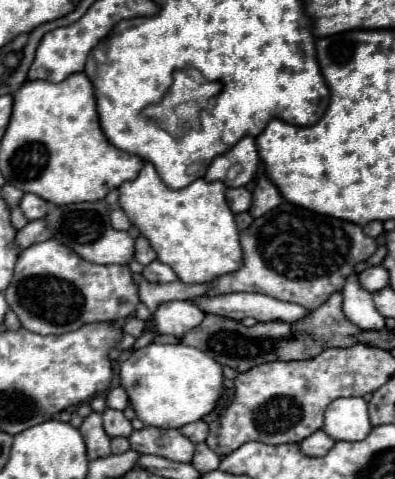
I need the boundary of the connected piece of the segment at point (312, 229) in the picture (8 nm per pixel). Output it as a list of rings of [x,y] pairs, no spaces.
[[[282,202],[262,218],[256,218],[242,234],[244,264],[232,274],[210,282],[208,294],[230,294],[240,290],[260,290],[282,302],[294,302],[308,310],[318,308],[330,294],[340,292],[354,266],[368,260],[378,244],[366,236],[358,224],[310,212]]]

